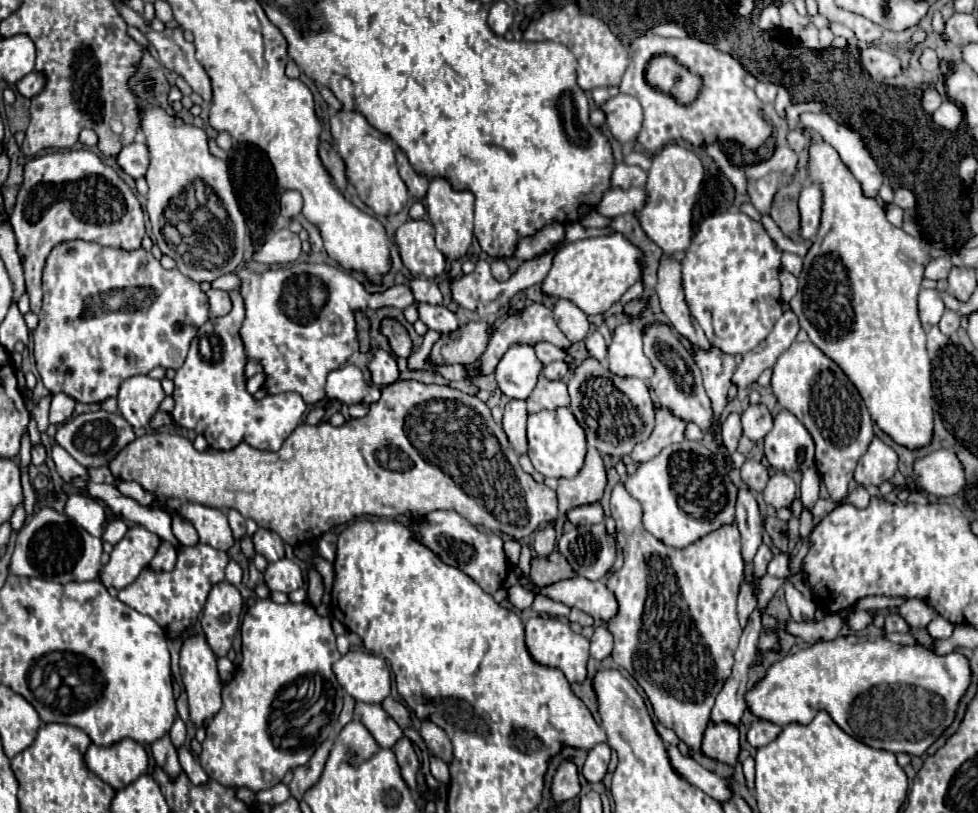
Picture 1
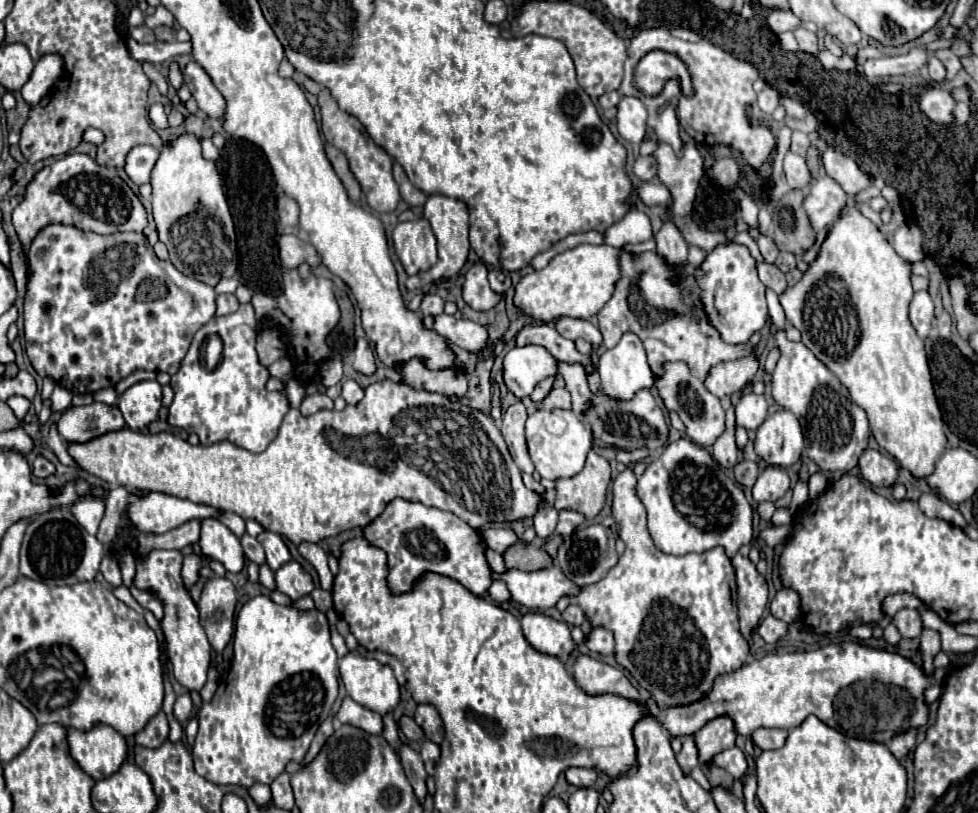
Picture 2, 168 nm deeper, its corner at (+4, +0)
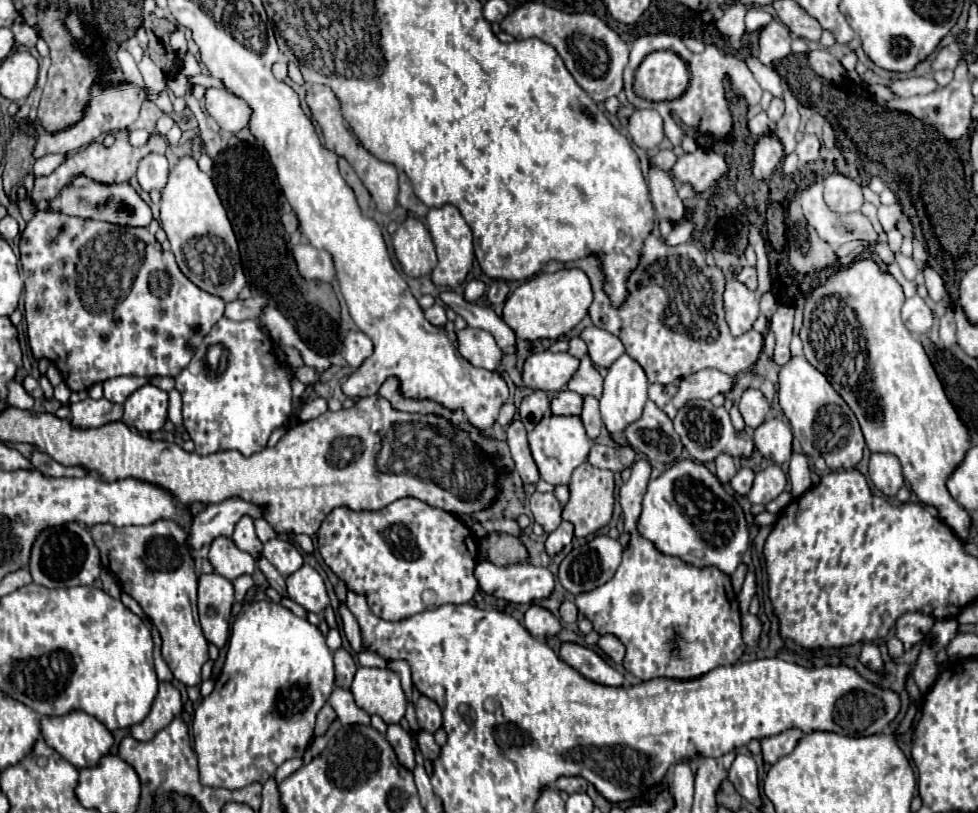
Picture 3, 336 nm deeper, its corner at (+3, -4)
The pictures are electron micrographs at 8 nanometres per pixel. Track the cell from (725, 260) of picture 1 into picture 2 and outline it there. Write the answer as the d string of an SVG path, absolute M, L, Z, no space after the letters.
M722 242L718 244L700 268L694 270L694 278L700 286L700 302L708 316L708 322L720 332L720 338L726 344L742 344L748 342L754 332L760 332L768 320L766 306L766 286L758 278L756 260L750 250L738 242Z

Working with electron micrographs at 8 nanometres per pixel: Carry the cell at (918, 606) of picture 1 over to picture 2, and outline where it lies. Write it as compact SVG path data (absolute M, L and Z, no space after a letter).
M902 608L896 612L896 616L892 618L892 622L898 626L900 634L904 638L916 638L922 632L922 620L918 610L910 610L910 608Z

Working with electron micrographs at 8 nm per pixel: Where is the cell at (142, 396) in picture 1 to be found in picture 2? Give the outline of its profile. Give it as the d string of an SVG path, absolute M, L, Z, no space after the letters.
M144 380L130 386L118 398L118 408L130 430L142 430L158 418L162 406L162 386L156 380Z

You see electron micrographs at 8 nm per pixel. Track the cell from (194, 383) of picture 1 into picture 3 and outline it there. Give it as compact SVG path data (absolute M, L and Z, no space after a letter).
M221 318L205 338L201 350L207 352L211 344L223 344L227 350L227 364L221 374L215 374L207 366L205 356L195 354L189 366L175 378L175 388L183 396L183 424L195 442L195 452L239 450L243 456L261 452L269 436L295 410L291 370L279 362L275 344L255 320L235 322Z

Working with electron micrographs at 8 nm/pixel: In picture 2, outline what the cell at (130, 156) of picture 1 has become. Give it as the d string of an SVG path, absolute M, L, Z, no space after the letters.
M134 146L128 156L124 170L134 184L146 184L150 180L150 172L158 160L158 150L152 146Z

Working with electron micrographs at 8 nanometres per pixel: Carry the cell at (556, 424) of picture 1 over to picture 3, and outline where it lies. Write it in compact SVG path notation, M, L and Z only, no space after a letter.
M545 416L533 432L529 432L529 446L533 460L539 468L539 474L545 482L559 486L559 484L569 484L573 470L583 464L589 456L591 450L591 440L585 434L583 422L577 416Z

